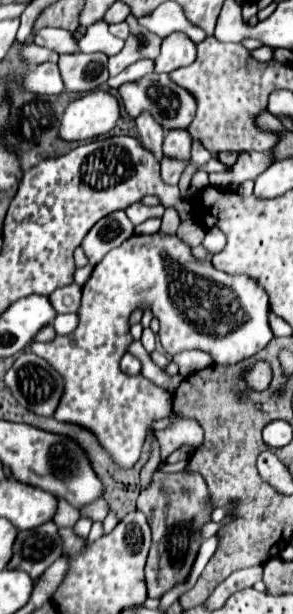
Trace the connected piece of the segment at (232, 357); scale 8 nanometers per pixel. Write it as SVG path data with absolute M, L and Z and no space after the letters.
M160 230L154 234L132 234L118 248L110 250L106 258L94 268L90 280L84 284L78 310L80 324L76 332L70 336L56 336L56 340L48 344L32 342L30 350L36 356L48 360L54 370L62 370L60 376L64 380L64 394L62 404L58 404L54 412L54 418L58 422L72 422L92 430L102 446L110 452L110 456L124 468L134 466L140 458L142 444L150 434L152 420L166 418L172 408L172 397L166 390L154 383L152 387L146 387L149 381L144 376L128 376L120 370L120 358L132 342L128 316L134 310L150 310L152 316L158 318L158 336L168 356L184 350L204 350L212 356L216 364L238 364L240 360L258 354L272 340L272 330L266 318L268 296L252 276L220 272L212 266L212 262L194 258L190 246L182 242L176 234L162 234Z

